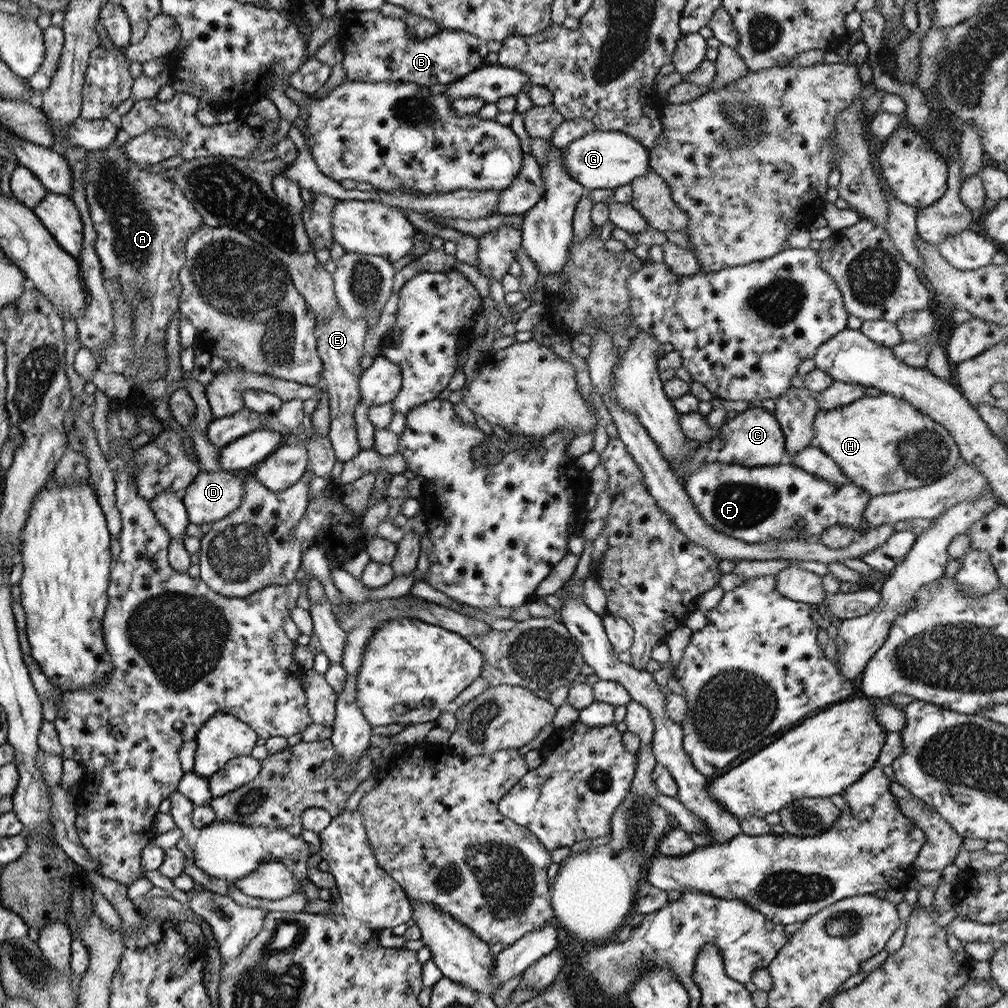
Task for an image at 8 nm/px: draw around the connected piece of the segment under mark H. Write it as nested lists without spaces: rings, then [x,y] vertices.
[[[887,393],[861,397],[833,409],[817,409],[813,417],[811,443],[841,468],[849,483],[861,487],[870,497],[927,486],[941,478],[945,472],[943,466],[947,464],[946,458],[957,454],[957,446],[942,424],[931,420],[911,403]]]

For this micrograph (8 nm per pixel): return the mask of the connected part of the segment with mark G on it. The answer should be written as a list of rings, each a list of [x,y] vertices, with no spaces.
[[[595,131],[571,140],[561,148],[561,161],[569,175],[585,190],[594,188],[617,188],[630,184],[637,176],[649,170],[649,151],[635,139],[617,131]]]

